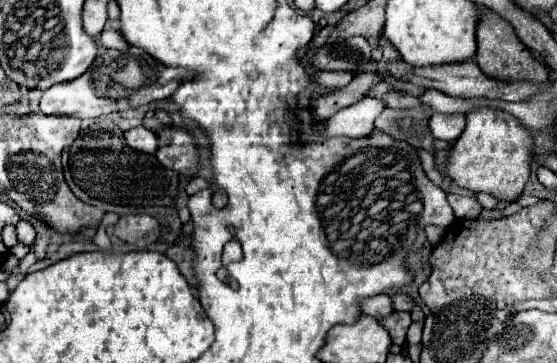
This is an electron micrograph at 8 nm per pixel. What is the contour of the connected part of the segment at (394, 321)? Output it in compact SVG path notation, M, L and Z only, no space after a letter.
M394 311L394 315L388 315L388 317L382 319L380 323L388 329L392 343L396 343L396 345L400 345L400 347L406 343L406 331L408 331L408 327L410 327L410 323L412 323L412 319L410 319L408 313L404 313L404 311Z

